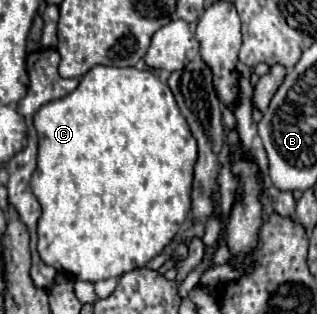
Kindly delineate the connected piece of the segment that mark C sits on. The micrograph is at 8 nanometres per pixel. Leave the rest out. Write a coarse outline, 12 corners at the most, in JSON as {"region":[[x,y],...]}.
{"region":[[94,66],[34,116],[38,252],[146,266],[196,140],[150,70]]}

